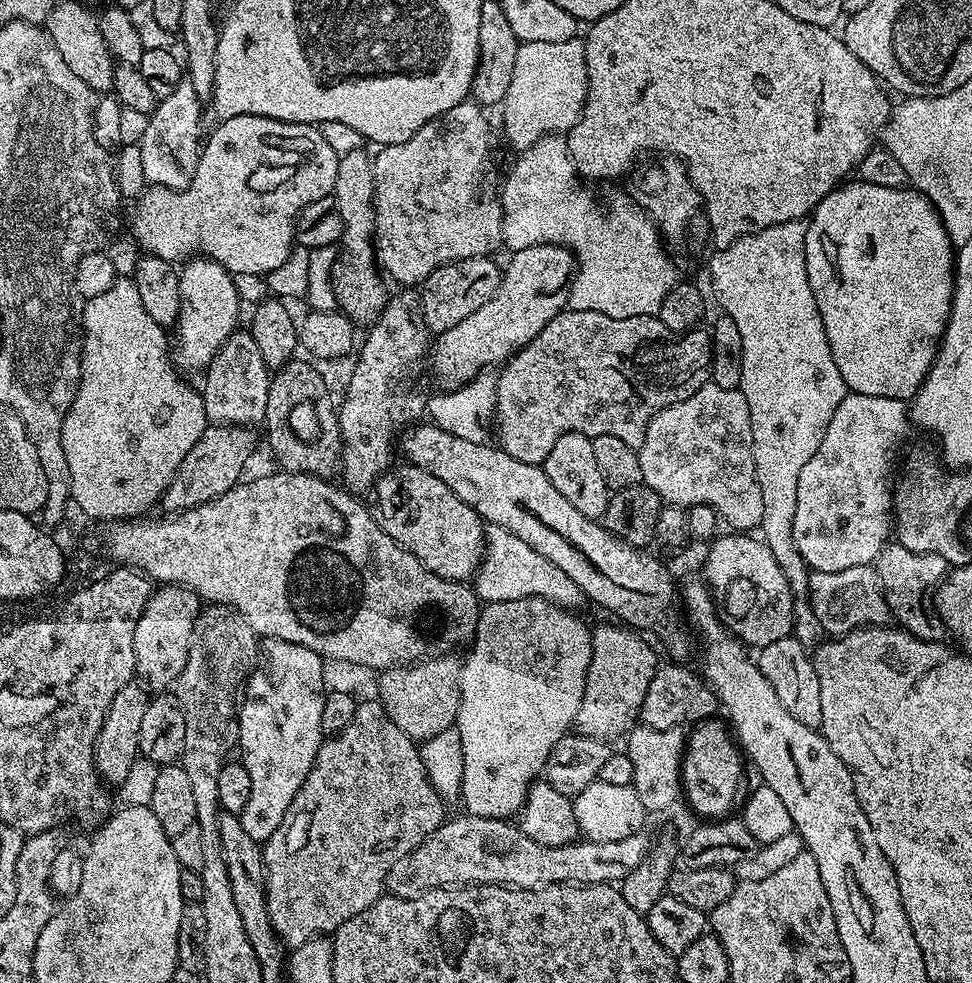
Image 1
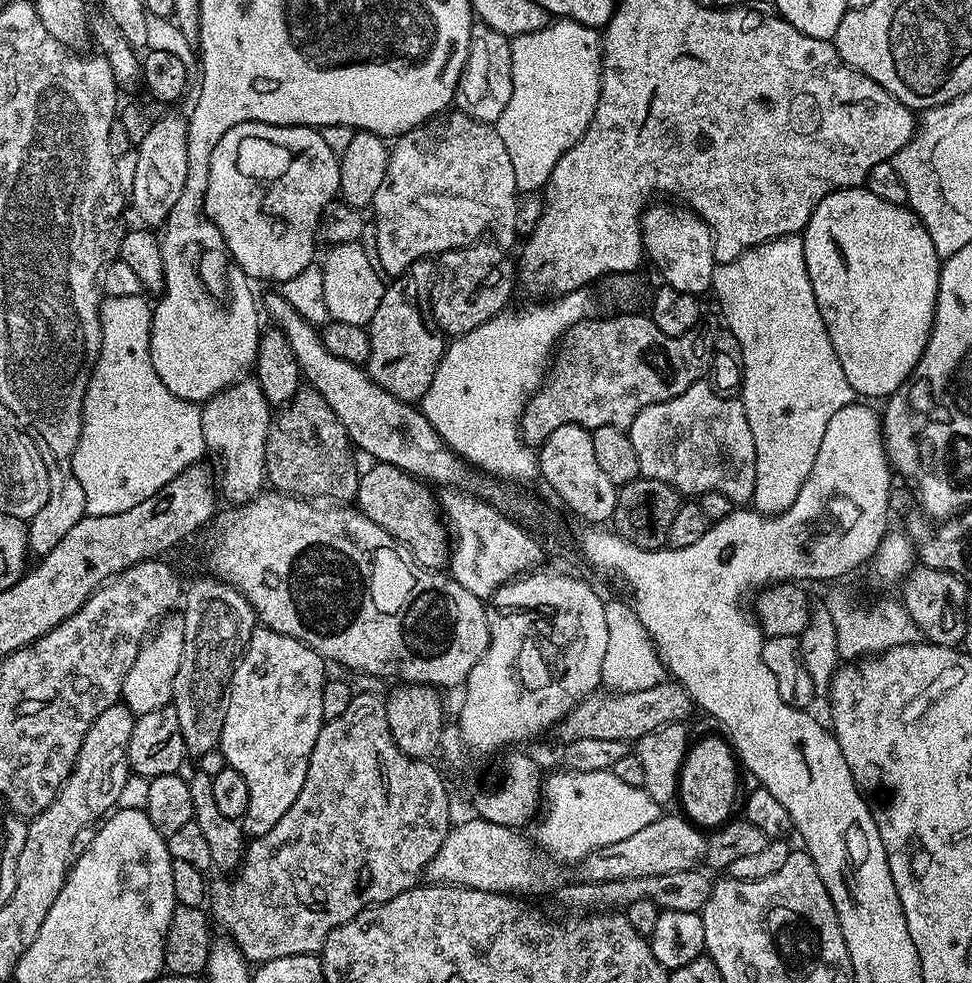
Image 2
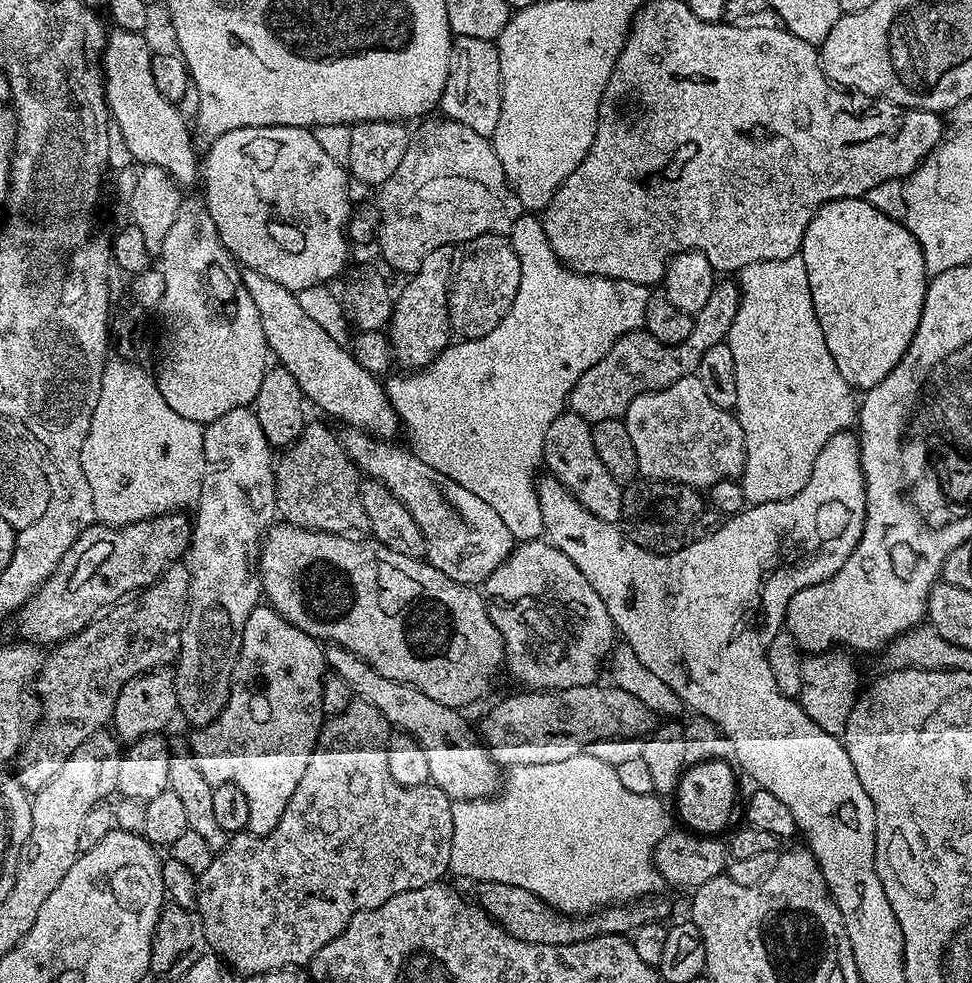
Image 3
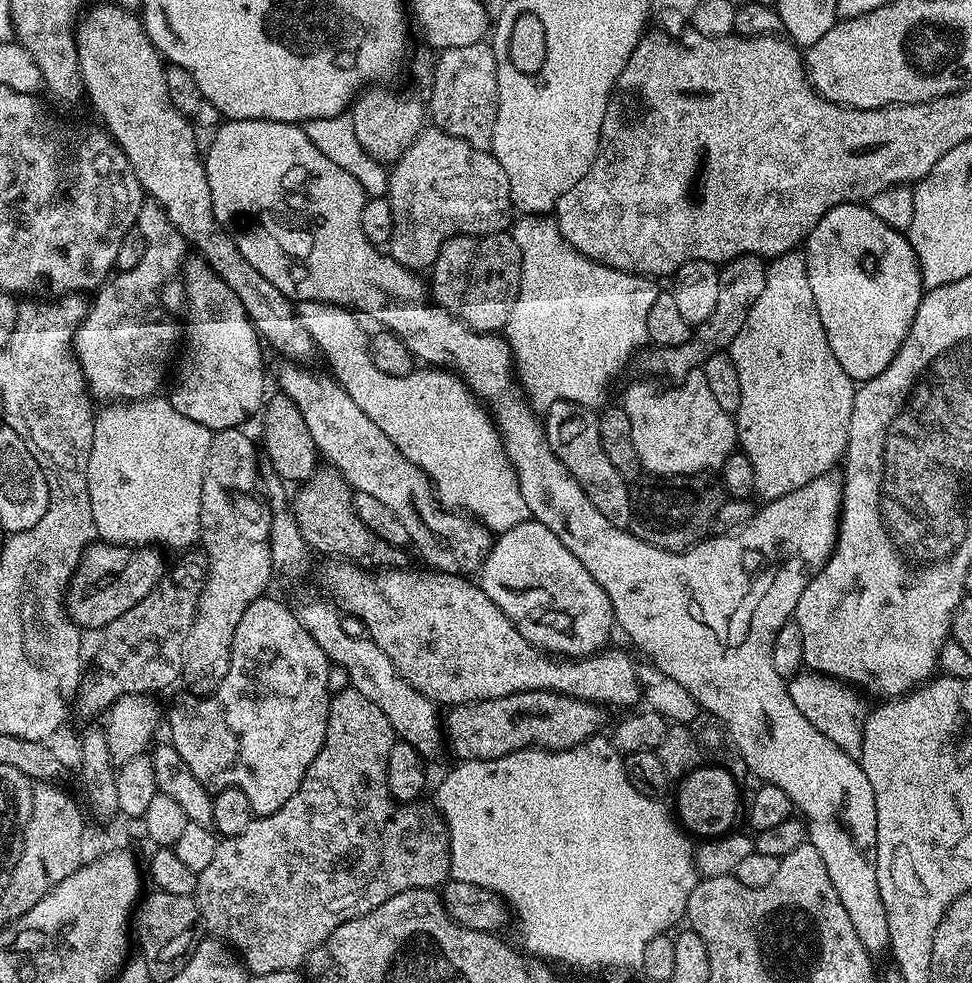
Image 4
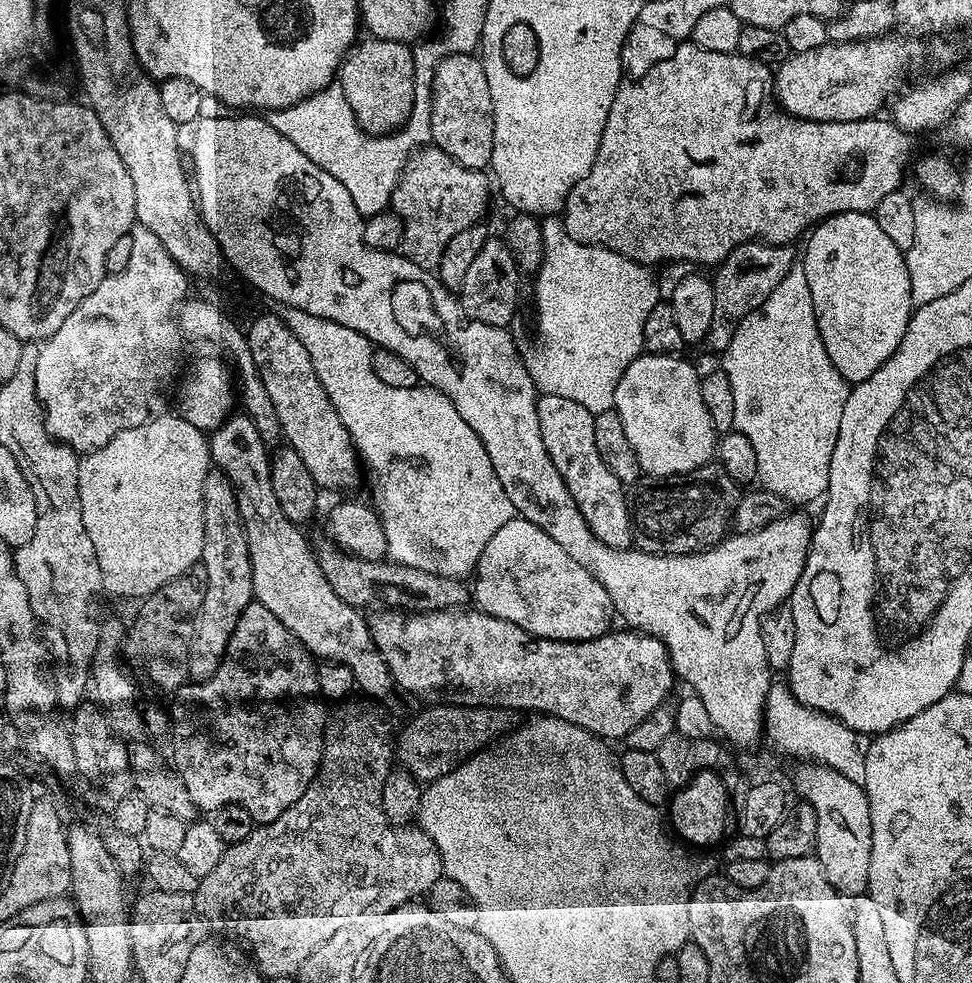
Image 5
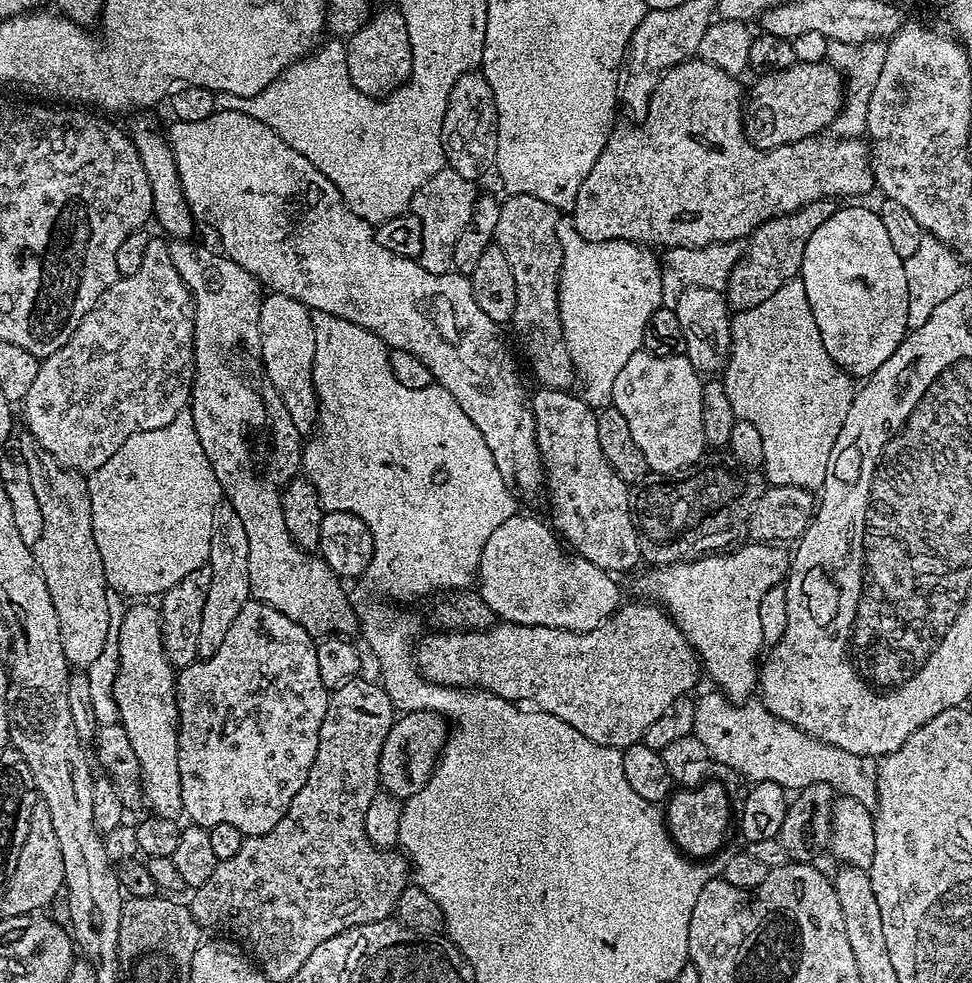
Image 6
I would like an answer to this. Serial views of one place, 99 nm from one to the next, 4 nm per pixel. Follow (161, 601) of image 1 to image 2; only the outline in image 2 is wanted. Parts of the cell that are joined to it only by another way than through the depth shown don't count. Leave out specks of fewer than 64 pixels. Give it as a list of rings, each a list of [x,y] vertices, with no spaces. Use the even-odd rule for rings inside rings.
[[[169,614],[157,623],[154,631],[145,639],[138,650],[138,658],[134,658],[134,666],[130,666],[122,682],[120,700],[132,711],[133,716],[150,714],[150,710],[167,708],[172,704],[172,687],[178,674],[178,666],[182,662],[183,649],[183,619],[179,615]]]

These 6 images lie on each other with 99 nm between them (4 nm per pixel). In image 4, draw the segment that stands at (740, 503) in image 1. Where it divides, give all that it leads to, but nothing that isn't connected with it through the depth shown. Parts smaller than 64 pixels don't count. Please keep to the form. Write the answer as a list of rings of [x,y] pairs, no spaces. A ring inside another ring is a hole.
[[[703,370],[692,372],[690,375],[683,377],[679,382],[673,383],[671,386],[664,382],[657,382],[652,378],[640,378],[640,381],[638,381],[637,384],[632,384],[625,390],[622,406],[626,410],[626,418],[630,418],[630,434],[634,438],[634,450],[638,450],[640,467],[645,473],[662,477],[712,474],[722,467],[726,462],[726,458],[730,458],[732,452],[737,451],[738,441],[736,438],[736,421],[733,413],[722,410],[722,406],[718,406],[718,401],[715,400],[714,394],[710,390],[710,386],[706,383],[706,374]]]

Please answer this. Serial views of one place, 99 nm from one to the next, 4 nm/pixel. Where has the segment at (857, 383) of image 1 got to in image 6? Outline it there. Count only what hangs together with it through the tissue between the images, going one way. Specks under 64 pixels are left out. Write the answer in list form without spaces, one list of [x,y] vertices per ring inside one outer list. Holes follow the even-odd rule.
[[[837,207],[836,213],[810,234],[798,277],[806,286],[826,354],[853,378],[871,376],[910,331],[904,260],[894,251],[880,215],[872,216],[872,224],[864,224],[867,220],[864,208]]]

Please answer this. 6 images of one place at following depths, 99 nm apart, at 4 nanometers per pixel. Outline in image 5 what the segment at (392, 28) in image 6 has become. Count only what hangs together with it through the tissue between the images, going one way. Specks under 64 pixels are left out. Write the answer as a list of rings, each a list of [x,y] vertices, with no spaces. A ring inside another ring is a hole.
[[[378,40],[357,43],[342,65],[342,87],[357,120],[373,134],[391,134],[412,116],[416,97],[416,56],[402,40]]]

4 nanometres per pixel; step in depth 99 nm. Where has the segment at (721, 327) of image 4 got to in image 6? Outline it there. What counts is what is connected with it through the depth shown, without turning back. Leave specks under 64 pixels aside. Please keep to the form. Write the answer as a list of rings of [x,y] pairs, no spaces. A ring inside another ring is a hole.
[[[835,199],[819,200],[802,206],[797,212],[787,212],[784,216],[774,216],[765,224],[760,224],[747,237],[742,248],[740,261],[728,279],[726,299],[729,309],[741,312],[750,310],[750,306],[758,306],[758,302],[766,302],[778,286],[787,280],[795,280],[800,275],[802,254],[806,254],[806,242],[810,242],[810,234],[836,213],[838,204]]]

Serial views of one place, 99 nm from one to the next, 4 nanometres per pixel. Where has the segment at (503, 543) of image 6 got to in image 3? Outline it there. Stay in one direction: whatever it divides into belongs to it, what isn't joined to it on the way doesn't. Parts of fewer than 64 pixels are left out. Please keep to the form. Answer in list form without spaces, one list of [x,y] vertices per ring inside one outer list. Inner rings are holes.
[[[537,538],[517,543],[510,555],[503,560],[482,585],[485,597],[490,598],[488,613],[500,632],[506,649],[506,668],[516,680],[521,680],[528,690],[555,690],[572,684],[586,686],[597,683],[600,659],[613,651],[612,619],[602,598],[590,586],[590,582],[574,566],[566,554],[562,554],[547,539]]]

